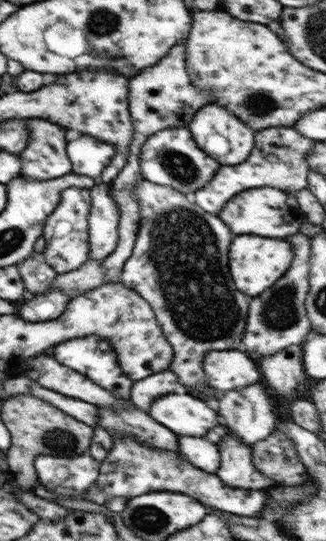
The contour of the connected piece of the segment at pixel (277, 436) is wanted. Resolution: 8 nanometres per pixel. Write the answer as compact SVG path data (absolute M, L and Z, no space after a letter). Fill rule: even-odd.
M275 429L268 439L253 444L252 461L260 473L277 482L277 485L300 486L308 480L309 474L302 459L298 457L294 442L284 431Z

